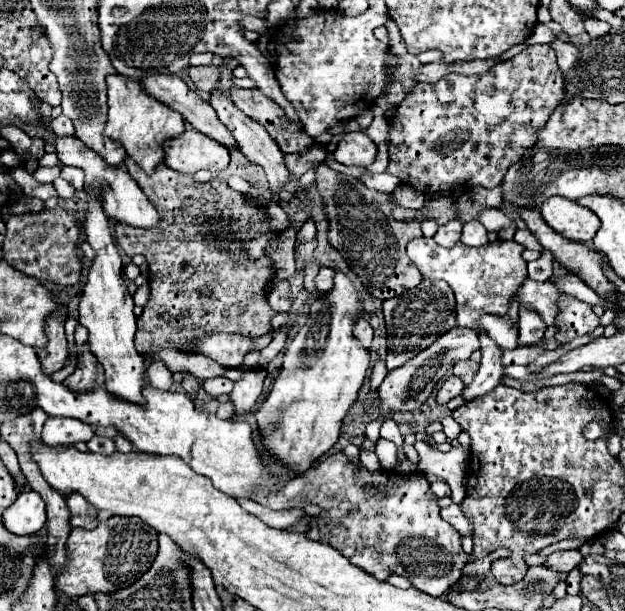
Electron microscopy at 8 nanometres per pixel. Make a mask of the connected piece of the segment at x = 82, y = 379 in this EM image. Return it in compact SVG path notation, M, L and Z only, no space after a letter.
M89 343L83 345L83 351L79 355L79 365L73 371L73 375L69 375L65 381L73 389L93 389L95 385L103 385L103 381L105 381L103 365L91 353Z

